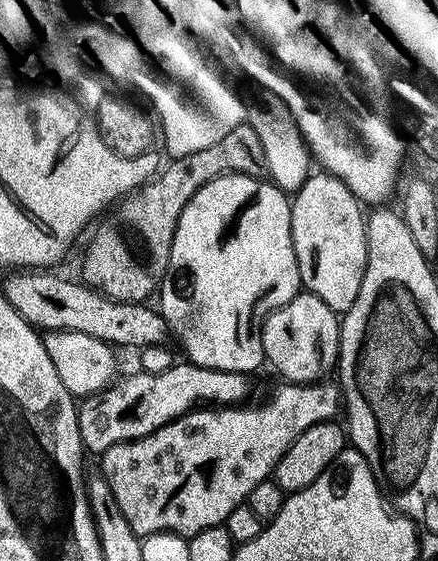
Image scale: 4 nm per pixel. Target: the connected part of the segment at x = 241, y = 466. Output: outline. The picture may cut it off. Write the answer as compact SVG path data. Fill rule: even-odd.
M280 383L280 386L269 395L268 401L261 405L252 405L253 403L244 403L239 407L197 407L190 413L184 413L178 419L166 423L158 431L150 435L138 438L137 441L123 441L114 447L110 447L99 458L99 472L106 479L110 491L114 491L114 499L118 499L118 507L122 507L122 515L126 515L126 523L137 533L141 539L148 537L152 533L178 533L181 537L187 539L194 536L195 533L201 533L204 529L209 529L215 525L224 525L227 517L235 511L239 505L243 506L248 500L248 496L255 487L263 481L269 480L273 476L276 465L286 455L286 451L306 431L306 427L314 427L323 421L331 421L339 414L342 409L342 393L335 384L324 385L325 383L313 384L289 384Z

